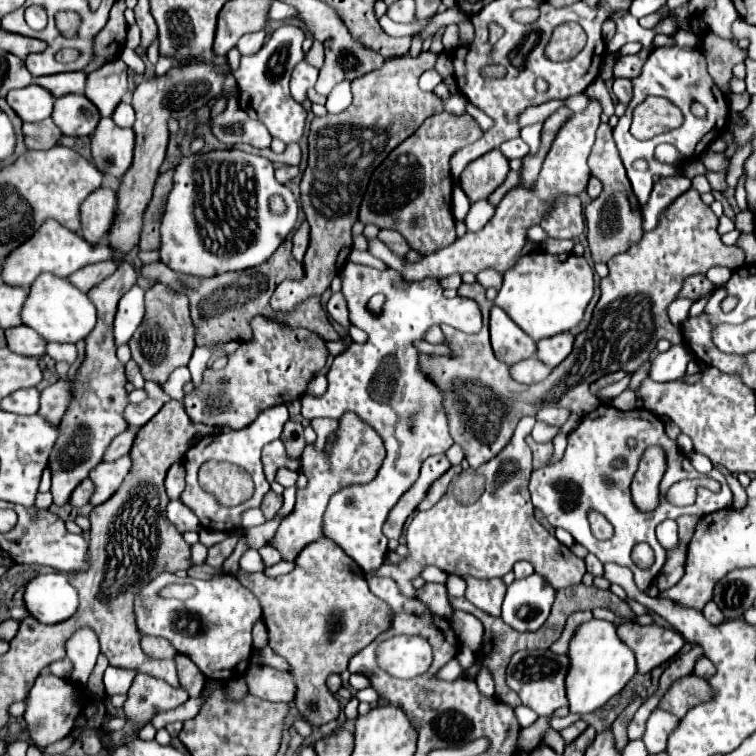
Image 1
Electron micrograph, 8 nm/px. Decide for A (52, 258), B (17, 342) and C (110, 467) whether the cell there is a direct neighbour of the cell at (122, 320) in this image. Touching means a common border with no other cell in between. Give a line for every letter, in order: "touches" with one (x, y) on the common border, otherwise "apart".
A: apart
B: apart
C: apart

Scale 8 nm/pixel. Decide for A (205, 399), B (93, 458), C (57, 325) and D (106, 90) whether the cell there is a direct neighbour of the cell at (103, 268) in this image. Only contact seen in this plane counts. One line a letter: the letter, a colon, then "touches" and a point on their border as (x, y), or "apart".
A: apart
B: touches (104, 278)
C: touches (75, 286)
D: apart

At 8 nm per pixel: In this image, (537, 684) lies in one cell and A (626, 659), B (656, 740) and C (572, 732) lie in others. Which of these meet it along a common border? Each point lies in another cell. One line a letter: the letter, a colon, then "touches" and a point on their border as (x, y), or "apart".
A: touches (565, 680)
B: apart
C: apart

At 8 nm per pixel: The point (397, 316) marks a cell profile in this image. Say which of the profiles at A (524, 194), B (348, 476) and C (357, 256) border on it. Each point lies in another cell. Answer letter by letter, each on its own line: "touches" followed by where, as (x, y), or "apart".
A: touches (423, 279)
B: touches (356, 484)
C: touches (367, 265)

